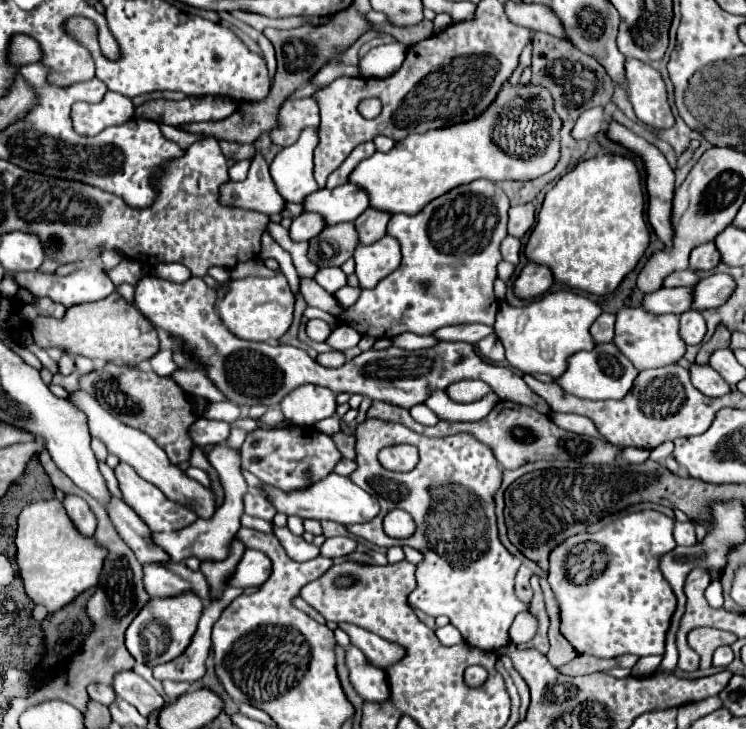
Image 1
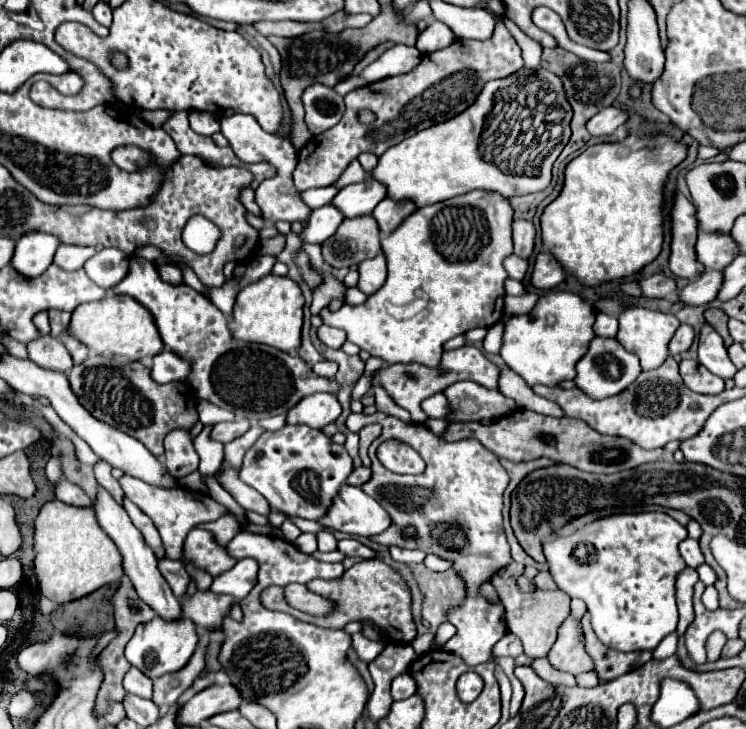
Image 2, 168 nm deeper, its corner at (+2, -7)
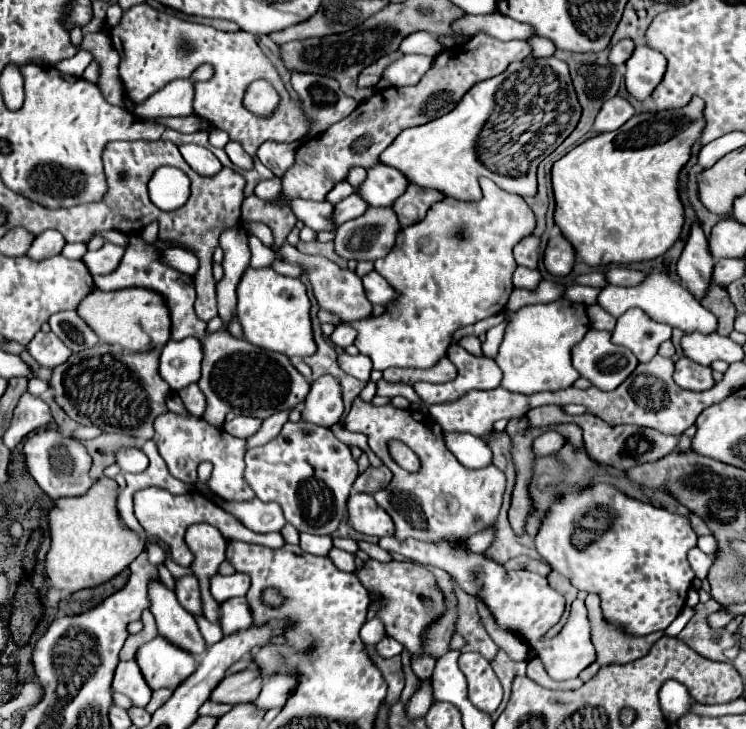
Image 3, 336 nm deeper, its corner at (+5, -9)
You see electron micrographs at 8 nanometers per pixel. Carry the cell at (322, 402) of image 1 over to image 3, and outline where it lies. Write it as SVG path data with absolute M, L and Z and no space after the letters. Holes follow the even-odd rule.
M323 375L313 381L305 399L303 419L315 425L331 427L341 421L343 415L343 391L333 375Z

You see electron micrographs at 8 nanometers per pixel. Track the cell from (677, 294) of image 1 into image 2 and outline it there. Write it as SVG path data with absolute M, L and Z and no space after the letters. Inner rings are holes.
M704 271L698 279L690 281L676 297L676 303L680 305L690 305L690 307L700 307L710 303L722 283L722 273L720 271Z

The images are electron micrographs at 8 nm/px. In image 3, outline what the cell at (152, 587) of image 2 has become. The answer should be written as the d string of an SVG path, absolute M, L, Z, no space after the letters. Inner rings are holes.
M153 581L149 585L149 599L159 635L177 647L183 647L183 651L191 653L193 657L201 657L207 651L203 635L195 617L179 605L175 593L169 591L161 581Z

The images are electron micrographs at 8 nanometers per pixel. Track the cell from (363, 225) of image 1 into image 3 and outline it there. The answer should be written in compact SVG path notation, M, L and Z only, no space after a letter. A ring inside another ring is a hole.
M409 185L407 191L393 203L393 209L399 217L399 223L403 227L409 227L411 223L417 223L419 219L423 219L427 209L441 199L443 199L443 193L439 193L437 189L423 189L419 185Z

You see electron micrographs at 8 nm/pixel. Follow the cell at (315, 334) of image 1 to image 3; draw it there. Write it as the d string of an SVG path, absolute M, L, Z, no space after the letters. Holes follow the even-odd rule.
M339 325L331 335L331 341L341 347L349 347L355 343L355 337L357 337L357 331L351 325Z

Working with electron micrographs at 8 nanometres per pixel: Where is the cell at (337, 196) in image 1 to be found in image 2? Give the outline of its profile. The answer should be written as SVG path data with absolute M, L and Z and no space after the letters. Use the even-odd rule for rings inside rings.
M364 179L362 183L348 185L332 199L332 205L342 211L346 219L370 215L372 209L386 197L386 187L374 179Z

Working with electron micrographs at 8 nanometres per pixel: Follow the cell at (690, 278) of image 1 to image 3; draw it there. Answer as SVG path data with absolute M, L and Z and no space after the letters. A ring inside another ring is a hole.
M609 267L605 277L609 285L637 285L643 281L643 273L629 267Z

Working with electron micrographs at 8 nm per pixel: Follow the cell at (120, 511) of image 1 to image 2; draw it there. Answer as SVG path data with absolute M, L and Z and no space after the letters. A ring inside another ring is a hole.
M162 557L162 559L158 559L158 569L160 569L162 577L168 581L168 585L176 597L186 593L186 585L190 581L190 575L186 573L182 561L172 561L168 557Z

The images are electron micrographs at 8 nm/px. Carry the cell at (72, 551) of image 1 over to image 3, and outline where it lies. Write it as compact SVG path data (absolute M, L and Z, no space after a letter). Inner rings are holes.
M101 477L91 485L89 493L55 501L55 507L49 511L51 549L45 559L53 587L75 593L107 583L145 549L145 541L133 529L127 529L117 513L117 491L119 485L113 479Z

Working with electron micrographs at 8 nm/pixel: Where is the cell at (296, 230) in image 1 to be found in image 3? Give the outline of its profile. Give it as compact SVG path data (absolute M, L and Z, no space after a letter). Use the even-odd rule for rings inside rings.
M351 193L349 197L345 197L341 203L335 205L335 213L333 213L333 219L337 225L345 223L345 221L351 221L359 215L363 215L367 211L367 203L363 201L363 197L359 197L359 193Z

